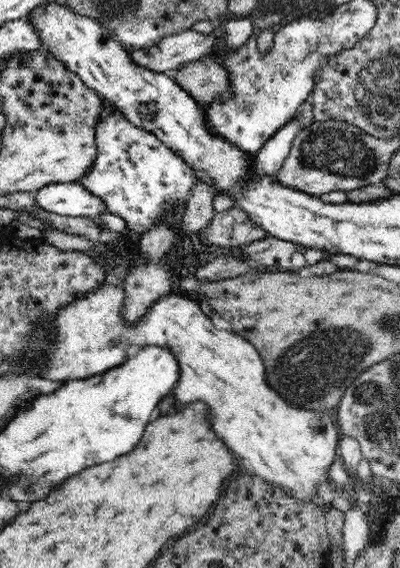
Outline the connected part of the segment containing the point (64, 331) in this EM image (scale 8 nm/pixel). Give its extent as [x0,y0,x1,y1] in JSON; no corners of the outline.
[42,281,341,499]

